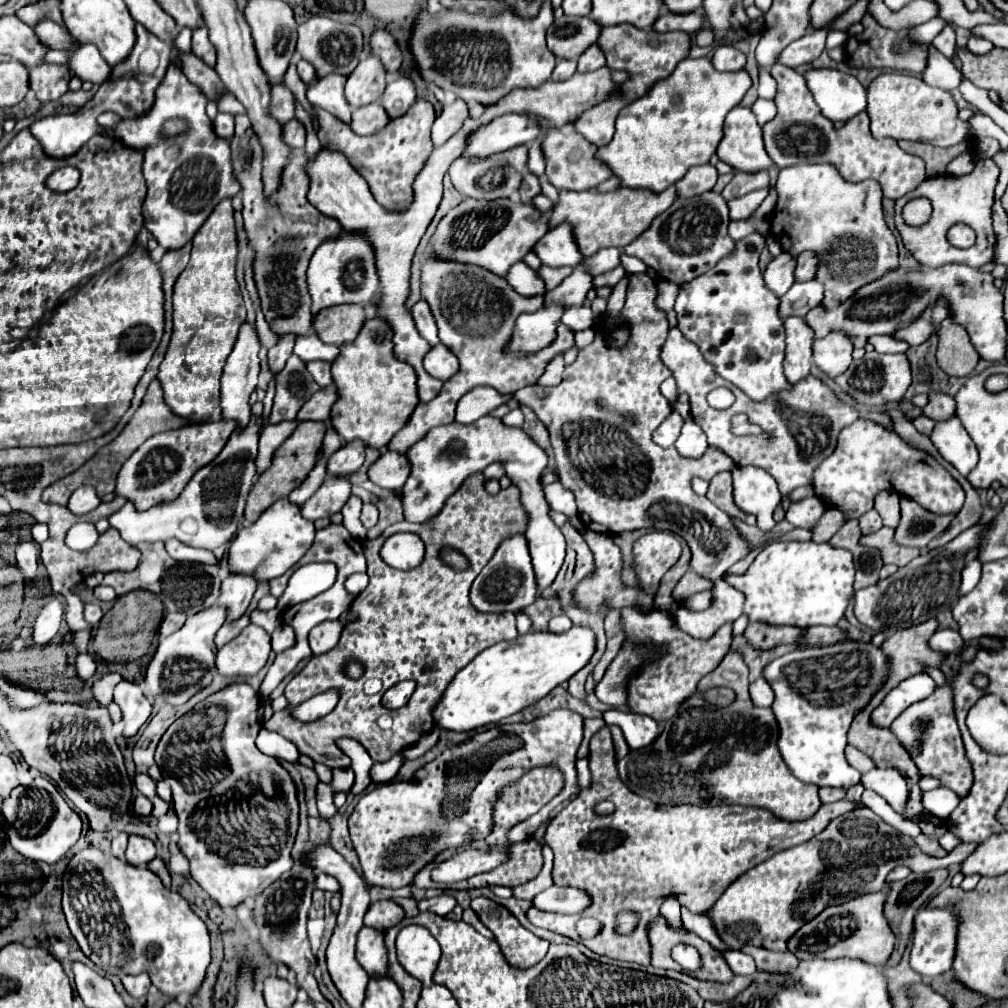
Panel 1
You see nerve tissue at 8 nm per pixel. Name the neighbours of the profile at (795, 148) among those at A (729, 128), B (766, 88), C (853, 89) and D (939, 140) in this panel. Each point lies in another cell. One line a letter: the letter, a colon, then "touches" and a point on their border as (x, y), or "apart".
A: touches (764, 147)
B: touches (776, 83)
C: touches (816, 102)
D: touches (873, 135)

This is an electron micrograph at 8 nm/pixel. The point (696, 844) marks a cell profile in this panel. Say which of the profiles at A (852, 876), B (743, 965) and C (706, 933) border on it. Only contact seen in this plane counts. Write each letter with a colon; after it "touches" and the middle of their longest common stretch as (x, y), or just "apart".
A: touches (772, 856)
B: touches (727, 963)
C: touches (702, 938)

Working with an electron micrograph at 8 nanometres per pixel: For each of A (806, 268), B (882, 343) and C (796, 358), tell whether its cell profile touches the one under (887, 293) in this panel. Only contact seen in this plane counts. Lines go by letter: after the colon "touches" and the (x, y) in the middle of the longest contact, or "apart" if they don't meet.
A: apart
B: touches (881, 334)
C: touches (809, 326)

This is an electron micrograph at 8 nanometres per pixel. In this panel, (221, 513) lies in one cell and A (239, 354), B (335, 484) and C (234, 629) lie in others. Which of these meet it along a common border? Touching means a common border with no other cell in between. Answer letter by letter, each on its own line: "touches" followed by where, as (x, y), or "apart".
A: touches (247, 425)
B: apart
C: apart

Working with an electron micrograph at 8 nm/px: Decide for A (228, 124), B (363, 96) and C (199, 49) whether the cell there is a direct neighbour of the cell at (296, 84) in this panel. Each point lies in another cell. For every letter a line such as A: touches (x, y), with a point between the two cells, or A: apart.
A: apart
B: apart
C: apart

